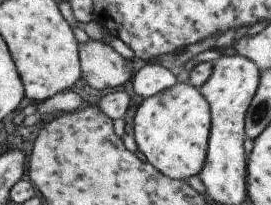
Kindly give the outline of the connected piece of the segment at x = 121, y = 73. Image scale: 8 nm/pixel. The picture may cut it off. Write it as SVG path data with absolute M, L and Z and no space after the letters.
M88 40L85 43L78 43L77 55L80 67L80 80L92 89L103 90L119 87L131 77L132 61L123 59L119 53L113 51L109 45L101 41Z

